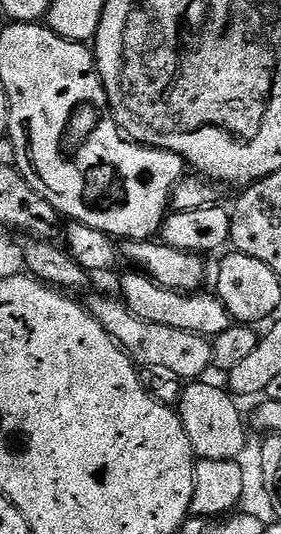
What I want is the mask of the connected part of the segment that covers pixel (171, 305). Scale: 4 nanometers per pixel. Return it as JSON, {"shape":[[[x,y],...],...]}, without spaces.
{"shape":[[[143,271],[131,272],[121,279],[118,296],[130,312],[138,315],[138,319],[146,319],[146,323],[162,323],[162,327],[178,327],[178,331],[190,331],[209,339],[222,335],[222,331],[234,324],[215,292],[179,293],[162,287]]]}

